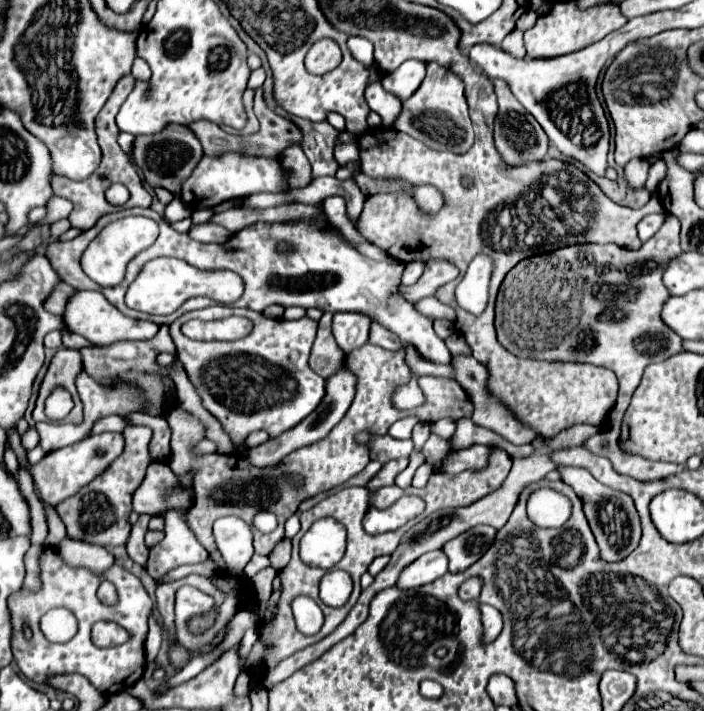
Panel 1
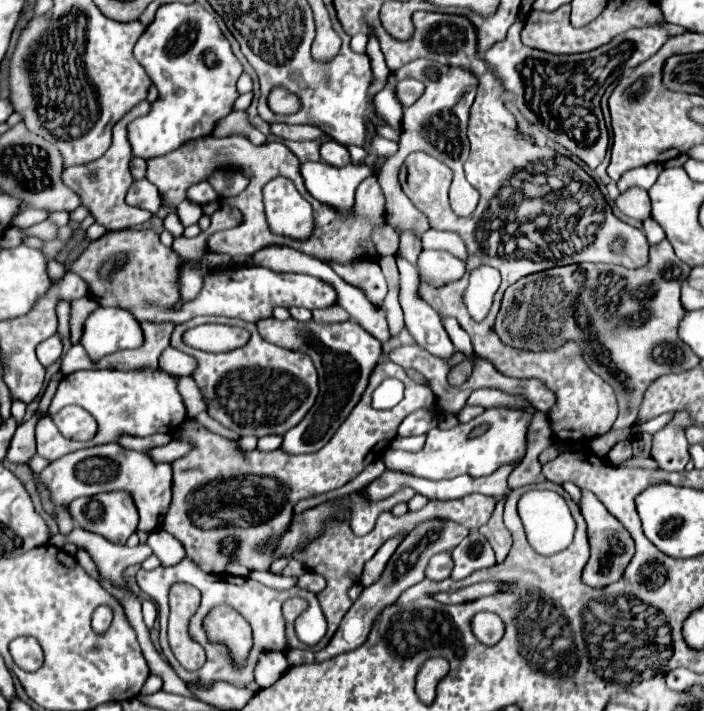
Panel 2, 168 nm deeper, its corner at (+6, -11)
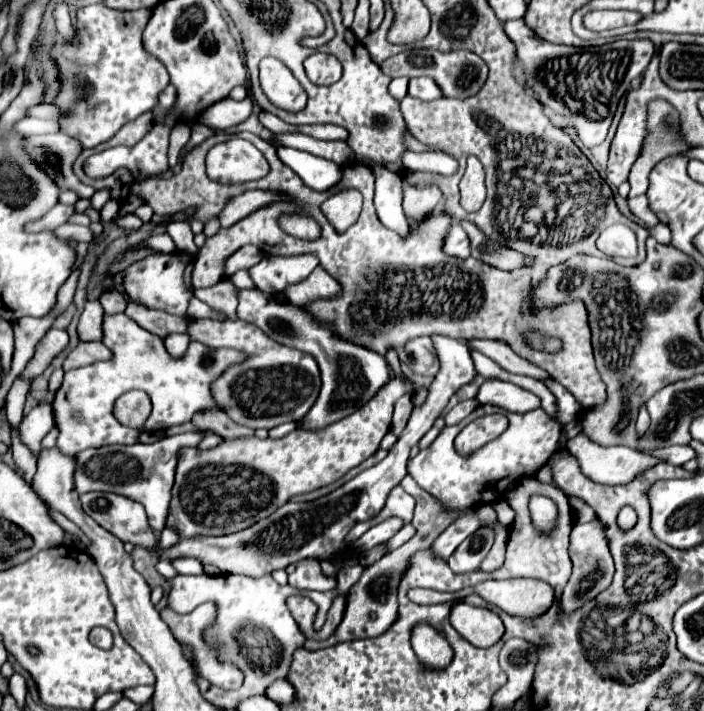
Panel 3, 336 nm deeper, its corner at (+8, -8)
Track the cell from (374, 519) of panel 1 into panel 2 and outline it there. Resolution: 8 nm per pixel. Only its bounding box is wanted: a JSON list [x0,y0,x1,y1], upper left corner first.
[349,488,416,536]

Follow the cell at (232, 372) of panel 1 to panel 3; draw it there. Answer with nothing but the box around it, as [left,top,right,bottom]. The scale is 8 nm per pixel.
[188,319,320,429]

